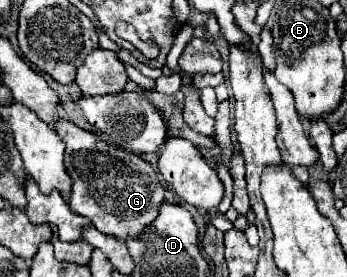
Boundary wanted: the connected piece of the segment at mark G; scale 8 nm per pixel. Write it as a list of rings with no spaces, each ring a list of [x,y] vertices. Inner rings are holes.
[[[58,119],[54,131],[66,145],[66,171],[74,179],[70,209],[88,217],[104,235],[116,239],[138,237],[158,217],[160,205],[166,201],[166,187],[160,173],[140,155],[104,143],[96,133],[84,131],[78,125]]]

